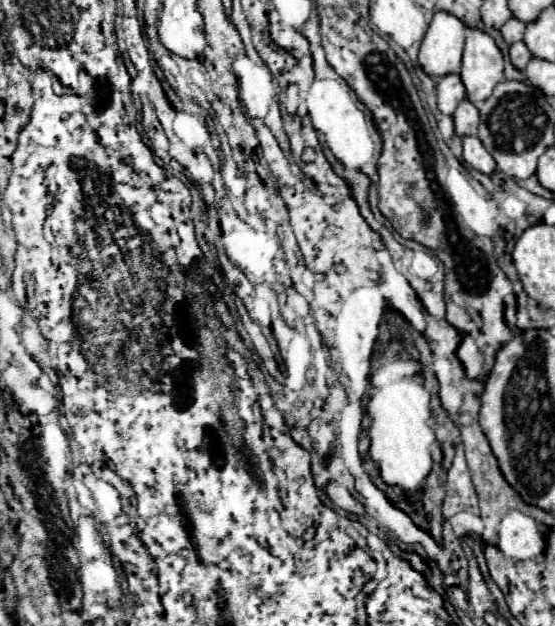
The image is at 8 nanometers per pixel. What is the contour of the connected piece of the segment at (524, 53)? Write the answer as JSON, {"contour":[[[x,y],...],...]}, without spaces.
{"contour":[[[523,42],[513,44],[513,46],[509,48],[509,54],[511,54],[511,64],[513,64],[519,72],[523,72],[525,66],[527,66],[527,62],[531,60],[531,52],[527,50],[527,46],[525,46]]]}

